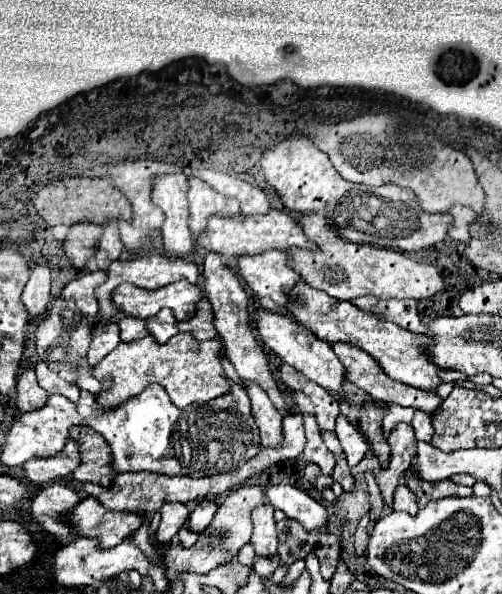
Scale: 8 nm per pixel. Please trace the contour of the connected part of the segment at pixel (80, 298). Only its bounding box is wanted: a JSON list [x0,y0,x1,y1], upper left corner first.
[61,271,107,317]

